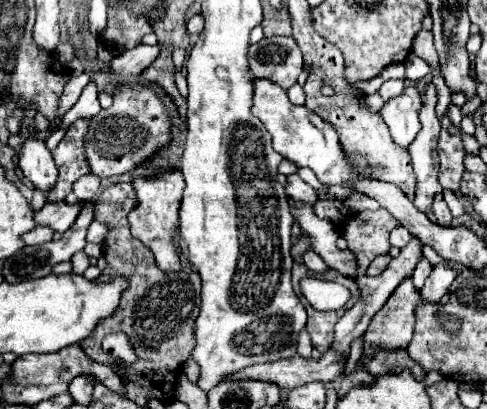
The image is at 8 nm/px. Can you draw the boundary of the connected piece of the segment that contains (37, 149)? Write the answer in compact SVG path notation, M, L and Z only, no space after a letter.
M28 138L18 150L18 166L36 190L50 192L58 180L58 168L52 154L40 138Z

